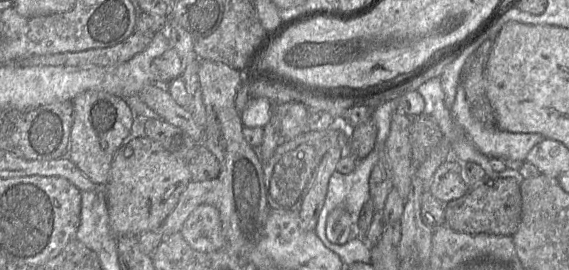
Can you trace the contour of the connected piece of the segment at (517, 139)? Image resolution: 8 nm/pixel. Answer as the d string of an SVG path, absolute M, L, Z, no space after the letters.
M462 84L457 87L455 101L450 111L455 125L464 131L480 152L489 158L501 159L509 164L522 164L530 150L545 139L538 133L509 133L499 128L486 128L471 114Z

